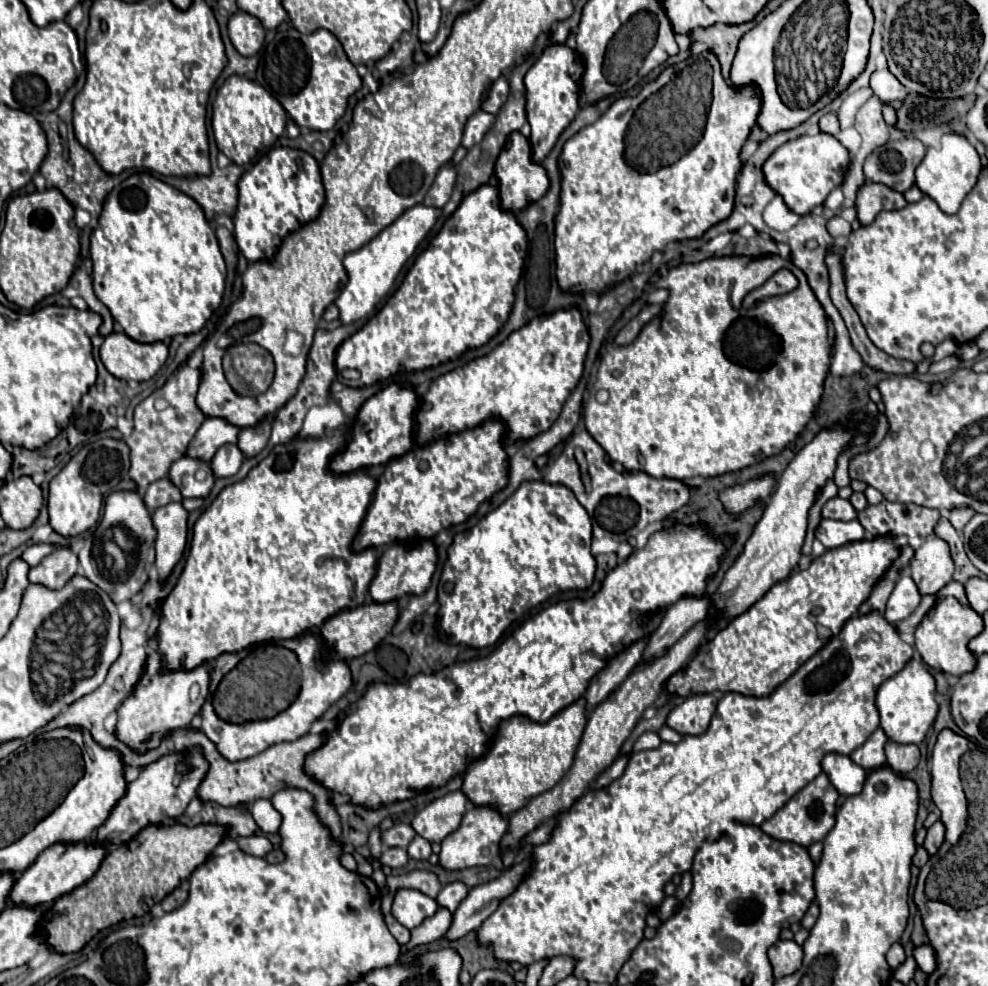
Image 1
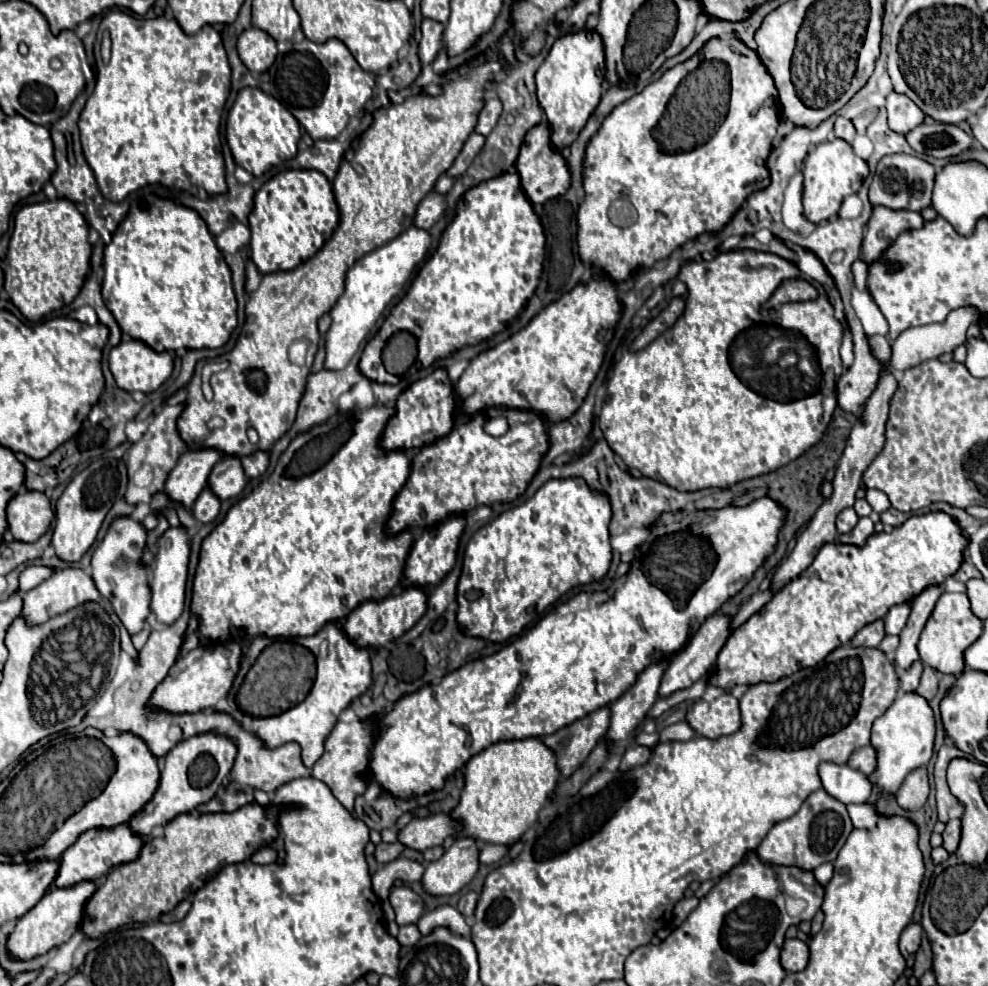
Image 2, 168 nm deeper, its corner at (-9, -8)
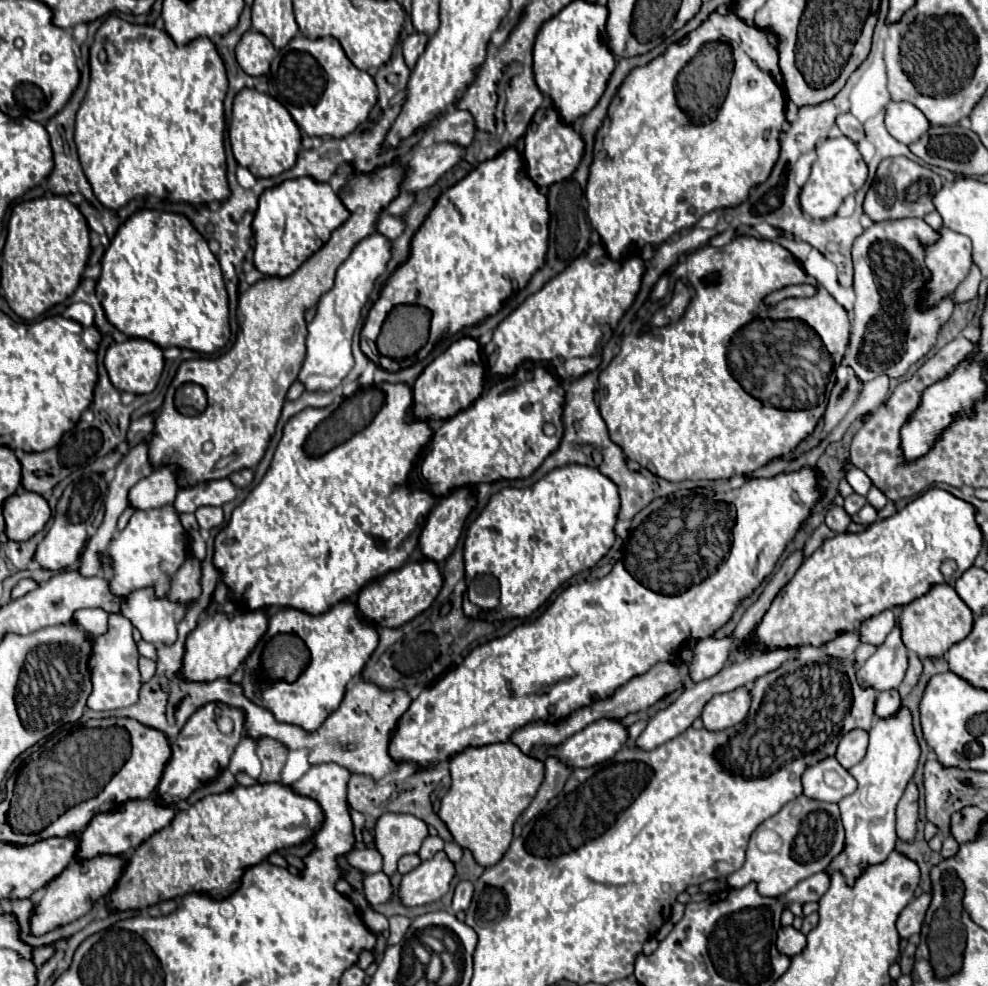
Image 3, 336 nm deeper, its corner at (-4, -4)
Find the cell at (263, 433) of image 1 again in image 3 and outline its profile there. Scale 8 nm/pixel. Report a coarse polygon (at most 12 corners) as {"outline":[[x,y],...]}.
{"outline":[[242,469],[230,475],[236,487],[246,487],[252,483],[252,471]]}

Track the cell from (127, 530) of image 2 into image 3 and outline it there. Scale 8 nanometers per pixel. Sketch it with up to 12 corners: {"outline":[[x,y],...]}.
{"outline":[[112,613],[92,639],[94,711],[134,705],[142,687],[132,623]]}

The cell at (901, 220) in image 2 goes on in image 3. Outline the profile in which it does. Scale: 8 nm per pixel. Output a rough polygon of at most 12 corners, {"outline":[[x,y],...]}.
{"outline":[[924,219],[882,221],[852,247],[862,383],[920,361],[954,299],[920,311]]}

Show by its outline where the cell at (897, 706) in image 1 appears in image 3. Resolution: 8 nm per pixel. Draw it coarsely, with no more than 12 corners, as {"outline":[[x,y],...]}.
{"outline":[[906,707],[874,719],[858,787],[838,803],[848,885],[896,849],[920,747]]}

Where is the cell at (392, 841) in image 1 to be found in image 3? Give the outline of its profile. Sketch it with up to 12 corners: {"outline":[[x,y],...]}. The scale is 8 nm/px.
{"outline":[[374,847],[350,849],[342,855],[360,873],[382,871],[382,857]]}

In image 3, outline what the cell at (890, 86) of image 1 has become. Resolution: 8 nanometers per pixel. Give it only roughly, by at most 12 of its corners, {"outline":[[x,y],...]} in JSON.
{"outline":[[890,101],[888,133],[910,145],[930,129],[908,101]]}

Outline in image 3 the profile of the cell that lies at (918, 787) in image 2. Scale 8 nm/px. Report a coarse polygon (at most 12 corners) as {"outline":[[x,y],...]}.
{"outline":[[910,781],[898,803],[898,837],[914,841],[918,789]]}

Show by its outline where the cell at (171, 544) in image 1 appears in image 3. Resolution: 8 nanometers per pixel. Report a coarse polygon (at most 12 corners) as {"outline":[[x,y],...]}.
{"outline":[[154,589],[122,600],[120,613],[154,645],[176,641],[180,607]]}

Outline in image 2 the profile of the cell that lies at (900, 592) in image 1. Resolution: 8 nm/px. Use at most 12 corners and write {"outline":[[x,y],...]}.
{"outline":[[911,601],[883,617],[887,635],[899,635],[911,615]]}

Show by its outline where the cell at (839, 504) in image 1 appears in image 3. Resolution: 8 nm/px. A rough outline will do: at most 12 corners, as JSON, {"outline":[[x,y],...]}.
{"outline":[[842,507],[826,513],[826,525],[834,533],[844,533],[850,517]]}

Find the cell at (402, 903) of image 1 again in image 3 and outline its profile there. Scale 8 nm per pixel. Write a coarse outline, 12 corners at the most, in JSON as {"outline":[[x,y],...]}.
{"outline":[[382,871],[364,875],[362,889],[372,905],[392,897],[392,885]]}

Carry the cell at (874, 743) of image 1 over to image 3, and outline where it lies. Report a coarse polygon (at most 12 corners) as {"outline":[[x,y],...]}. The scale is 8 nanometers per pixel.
{"outline":[[852,729],[836,749],[844,769],[866,755],[868,731]]}

